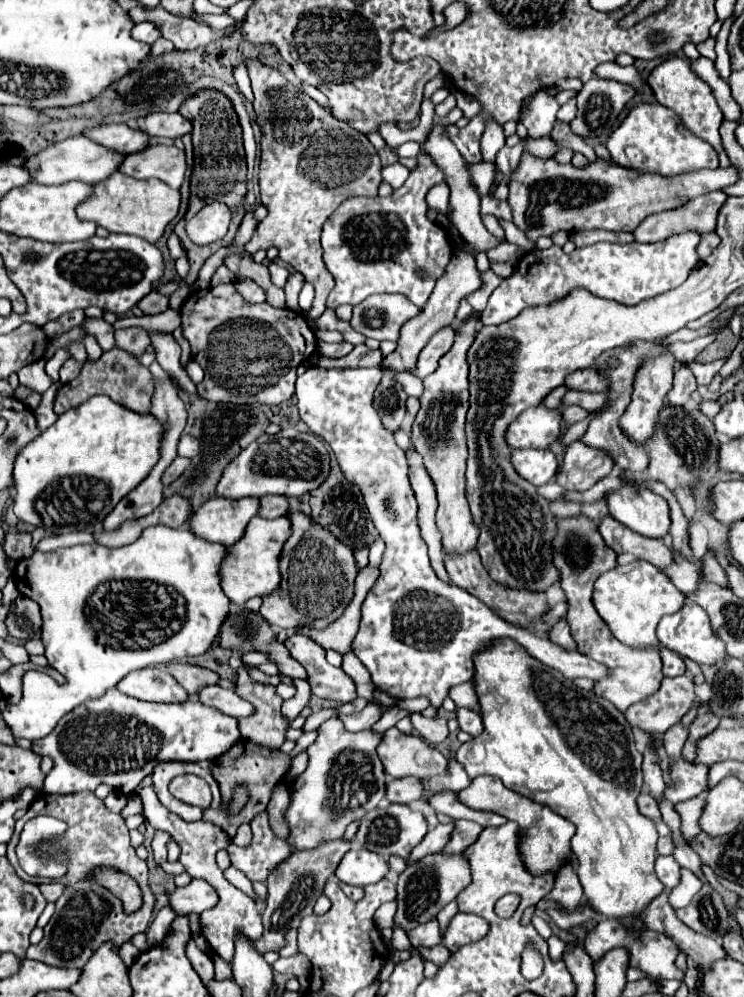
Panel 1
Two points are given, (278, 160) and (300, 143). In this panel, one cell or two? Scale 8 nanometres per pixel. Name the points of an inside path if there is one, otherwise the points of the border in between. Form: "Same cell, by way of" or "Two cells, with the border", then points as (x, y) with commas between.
Same cell, by way of (291, 153)

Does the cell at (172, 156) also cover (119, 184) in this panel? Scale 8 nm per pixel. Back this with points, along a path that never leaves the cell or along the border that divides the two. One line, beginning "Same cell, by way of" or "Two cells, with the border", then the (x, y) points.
Two cells, with the border (117, 170), (134, 179), (160, 179), (168, 187), (179, 190)

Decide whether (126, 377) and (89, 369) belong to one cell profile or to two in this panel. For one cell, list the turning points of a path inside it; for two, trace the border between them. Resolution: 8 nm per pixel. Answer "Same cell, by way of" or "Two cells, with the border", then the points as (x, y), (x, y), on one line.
Same cell, by way of (108, 372)

